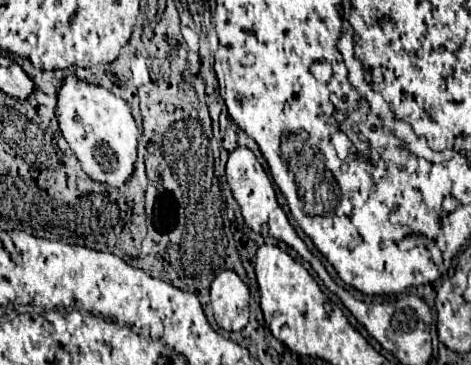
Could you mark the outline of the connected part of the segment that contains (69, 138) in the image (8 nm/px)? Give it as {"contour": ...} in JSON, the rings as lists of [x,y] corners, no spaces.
{"contour":[[[70,74],[58,96],[58,124],[62,136],[78,156],[84,172],[102,184],[122,188],[134,168],[136,168],[136,144],[138,144],[138,128],[130,114],[130,106],[126,100],[118,98],[106,88],[86,84]]]}

